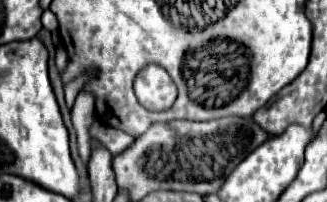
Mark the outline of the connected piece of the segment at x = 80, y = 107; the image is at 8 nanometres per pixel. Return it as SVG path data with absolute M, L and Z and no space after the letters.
M81 91L75 99L75 105L73 105L73 127L77 131L77 143L79 143L79 155L83 159L83 163L87 163L87 157L89 157L89 125L93 123L93 111L95 111L95 97L93 93L85 93Z

